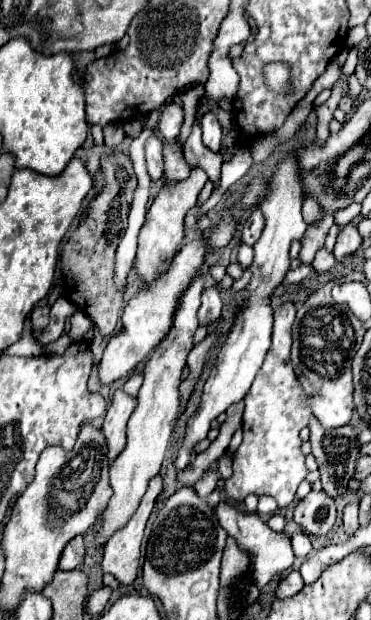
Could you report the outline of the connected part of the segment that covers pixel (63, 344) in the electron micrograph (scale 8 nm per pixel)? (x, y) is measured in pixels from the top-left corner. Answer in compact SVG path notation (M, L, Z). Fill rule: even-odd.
M64 333L64 335L62 335L58 341L50 343L50 345L46 347L46 351L48 351L48 353L54 353L54 355L62 355L70 343L72 343L72 341L70 341L70 337Z

